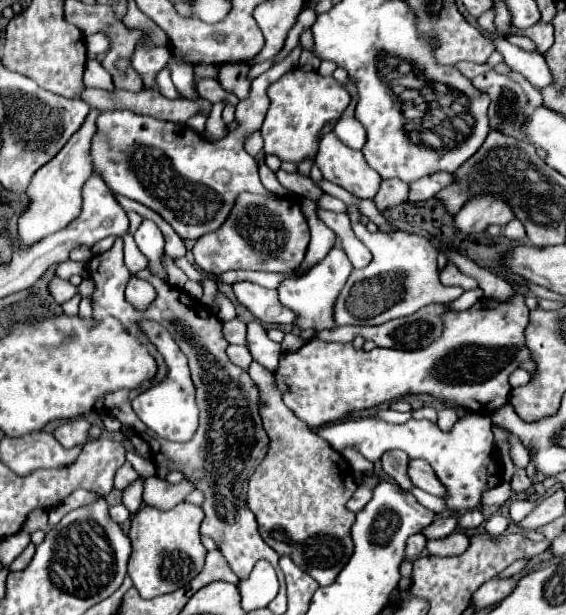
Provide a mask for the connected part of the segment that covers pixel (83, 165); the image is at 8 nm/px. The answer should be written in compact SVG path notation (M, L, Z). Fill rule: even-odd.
M92 108L82 128L74 132L74 136L64 144L64 148L48 164L44 164L30 180L30 186L26 190L30 196L30 206L18 220L18 232L20 232L22 246L34 244L66 228L80 214L80 204L82 204L80 190L82 190L82 184L88 180L90 172L94 170L94 164L90 164L90 140L94 136L94 120L98 112L100 110Z

